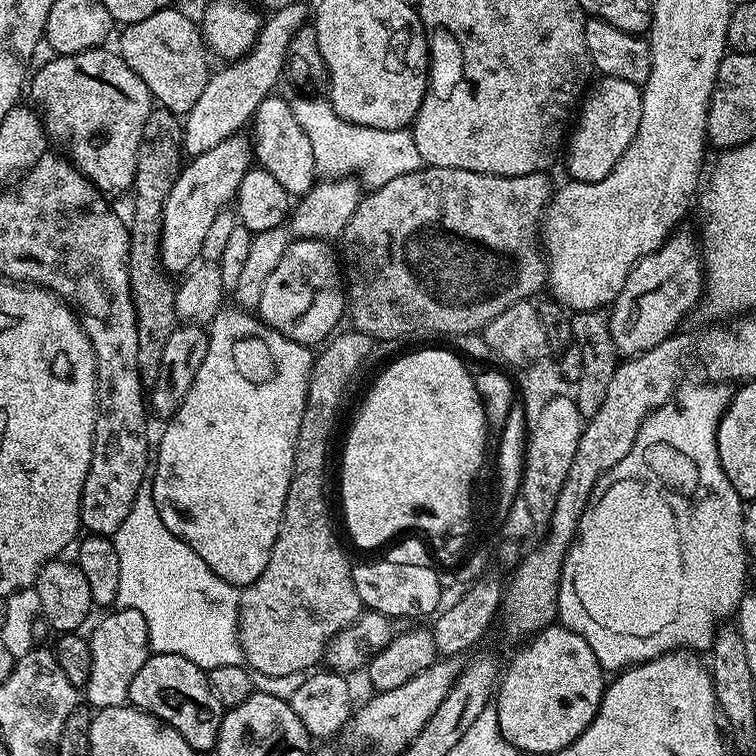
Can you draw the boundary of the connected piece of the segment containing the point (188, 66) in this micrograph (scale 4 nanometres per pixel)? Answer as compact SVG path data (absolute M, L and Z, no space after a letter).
M169 6L158 10L158 14L150 14L150 18L142 18L142 22L127 25L121 32L120 57L146 82L153 101L169 112L187 114L202 90L206 90L210 75L209 53L198 24L180 14L175 6Z

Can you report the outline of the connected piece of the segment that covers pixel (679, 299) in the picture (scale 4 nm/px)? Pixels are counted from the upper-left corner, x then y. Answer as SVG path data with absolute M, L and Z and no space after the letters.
M680 230L669 236L668 241L650 255L641 256L638 263L630 270L630 274L626 278L626 286L622 286L618 298L612 301L610 311L607 313L610 338L614 338L614 346L621 357L641 356L646 350L654 350L654 346L658 346L658 342L673 335L681 327L681 325L679 326L680 319L695 304L697 307L701 303L706 291L702 248L693 233L691 236L690 233L684 231Z

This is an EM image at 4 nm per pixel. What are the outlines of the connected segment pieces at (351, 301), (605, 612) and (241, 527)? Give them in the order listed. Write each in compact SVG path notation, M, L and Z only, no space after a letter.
M422 166L416 172L390 178L380 188L371 189L354 210L342 237L342 272L346 277L346 312L352 316L351 327L365 332L373 341L396 340L399 336L412 336L415 332L437 332L440 336L455 338L467 332L476 334L486 327L502 310L514 306L520 300L528 300L548 282L548 261L538 247L538 229L542 224L549 200L554 195L554 184L542 172L521 176L495 176L485 172L454 170L453 168L430 168Z
M703 382L692 384L688 389L677 390L661 408L655 408L642 422L638 434L634 438L634 446L630 446L630 454L618 462L596 484L592 491L591 503L582 514L580 525L576 531L576 539L568 546L568 557L564 559L564 569L560 575L560 593L558 594L558 620L563 627L578 634L594 650L594 658L598 658L601 668L616 674L634 664L645 664L648 660L658 658L663 652L673 652L676 648L689 650L711 649L712 635L720 627L725 618L731 617L736 611L738 602L746 591L744 583L748 580L748 563L750 557L744 546L744 514L745 501L730 486L730 478L722 470L722 462L718 462L718 422L726 410L730 399L730 388L724 382Z
M236 306L221 308L207 334L206 358L202 358L186 398L165 423L168 425L160 436L160 449L154 452L150 483L162 522L189 544L218 578L243 590L266 570L270 550L274 550L278 538L314 352L309 345L294 342L269 328L259 315Z

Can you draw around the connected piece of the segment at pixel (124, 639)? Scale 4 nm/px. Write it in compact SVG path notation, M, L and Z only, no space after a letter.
M117 607L104 614L100 625L93 630L92 636L87 637L87 641L90 648L90 676L82 689L83 699L96 710L128 704L130 682L134 682L134 674L142 670L142 662L146 662L150 655L146 618L142 618L142 614L133 608Z

